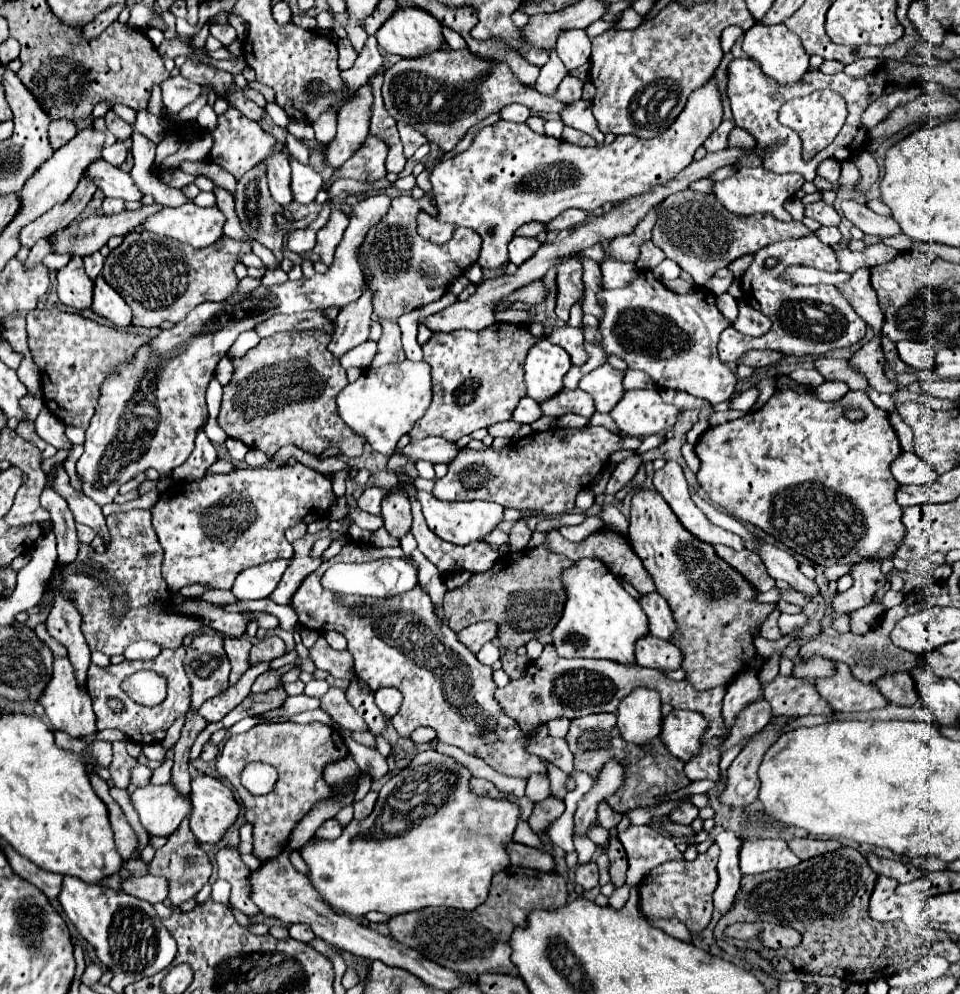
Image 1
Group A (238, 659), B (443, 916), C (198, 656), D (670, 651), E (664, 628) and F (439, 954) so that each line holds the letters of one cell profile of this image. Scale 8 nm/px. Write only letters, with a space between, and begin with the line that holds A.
A
B F
C
D
E

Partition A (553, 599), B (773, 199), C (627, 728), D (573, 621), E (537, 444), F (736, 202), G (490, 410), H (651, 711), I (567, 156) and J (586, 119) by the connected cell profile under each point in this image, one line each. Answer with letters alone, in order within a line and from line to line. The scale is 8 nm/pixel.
A
B F
C H
D
E
G
I
J

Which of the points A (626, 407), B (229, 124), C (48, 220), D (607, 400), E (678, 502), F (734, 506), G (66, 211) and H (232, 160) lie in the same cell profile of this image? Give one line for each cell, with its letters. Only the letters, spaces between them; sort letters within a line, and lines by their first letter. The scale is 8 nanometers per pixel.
A
B H
C G
D
E
F

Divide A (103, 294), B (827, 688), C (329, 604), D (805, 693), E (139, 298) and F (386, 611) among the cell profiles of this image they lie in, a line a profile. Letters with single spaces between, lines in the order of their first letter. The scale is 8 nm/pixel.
A
B
C F
D
E

